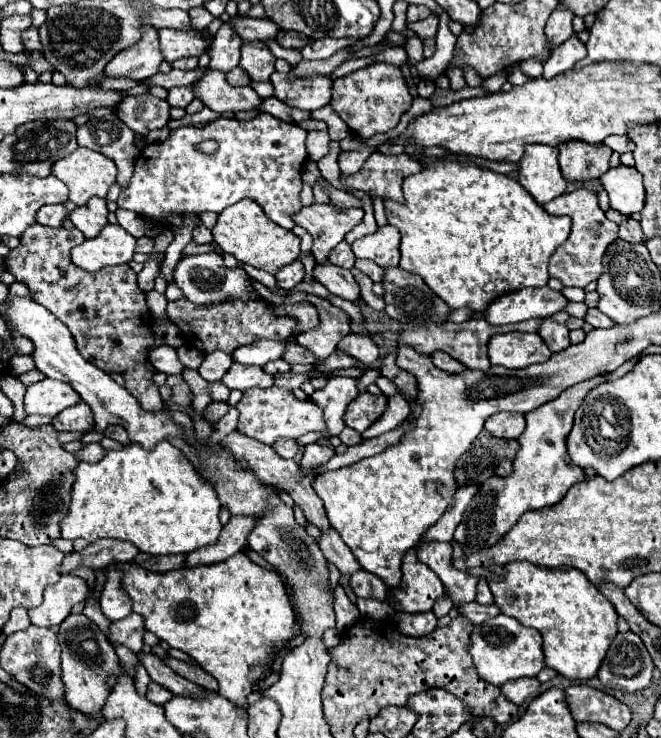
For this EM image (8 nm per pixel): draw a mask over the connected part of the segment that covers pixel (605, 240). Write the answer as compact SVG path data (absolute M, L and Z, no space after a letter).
M576 189L572 193L564 193L548 203L542 205L550 215L568 215L572 217L572 233L558 249L556 255L550 257L550 277L556 277L562 281L564 287L586 287L588 283L596 281L604 269L602 269L602 257L610 243L618 239L618 225L612 223L602 209L598 207L596 191L590 189Z

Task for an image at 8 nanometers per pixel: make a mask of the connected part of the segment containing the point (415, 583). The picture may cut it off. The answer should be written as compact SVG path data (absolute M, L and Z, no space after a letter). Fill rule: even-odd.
M416 547L406 551L402 559L402 583L392 591L396 609L406 613L424 613L430 611L434 601L444 595L444 587L436 573L420 563L416 557Z

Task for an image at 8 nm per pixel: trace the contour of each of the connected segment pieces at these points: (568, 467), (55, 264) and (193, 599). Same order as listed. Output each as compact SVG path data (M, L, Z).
M592 377L582 383L576 383L576 387L568 387L568 391L562 391L562 395L552 403L544 403L542 407L526 415L526 429L518 437L520 451L516 455L512 475L510 477L494 475L492 479L484 481L480 485L478 495L472 499L468 511L464 513L460 525L456 527L454 541L458 541L464 555L472 555L492 547L516 525L520 515L532 509L556 505L574 483L586 479L582 467L576 467L568 459L564 443L568 429L572 429L572 419L576 409L592 391L592 387L598 387L604 381L606 381L604 377Z
M34 223L22 233L20 245L6 257L6 271L24 283L34 299L70 329L84 359L96 363L102 371L124 375L126 387L140 399L140 407L146 407L146 411L160 411L164 401L158 393L158 385L152 381L154 373L146 365L146 349L154 345L146 293L136 287L136 273L126 263L96 273L76 267L70 261L70 251L82 243L82 237L82 231L76 227L48 229Z
M242 551L230 559L214 565L200 565L194 569L178 569L168 573L150 573L134 563L116 565L124 571L122 587L134 601L134 613L144 617L146 629L166 641L170 647L184 651L194 659L206 673L216 677L220 685L220 695L248 707L246 695L252 691L252 685L260 681L274 661L274 655L284 649L284 643L294 637L294 611L284 595L284 583L280 577L266 567L252 563Z

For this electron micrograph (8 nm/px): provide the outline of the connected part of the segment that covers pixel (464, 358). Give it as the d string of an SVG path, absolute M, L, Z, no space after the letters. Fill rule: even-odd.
M468 319L464 323L444 323L440 327L412 327L412 325L404 325L404 331L400 335L400 343L410 345L410 347L414 347L416 351L420 351L424 355L432 355L434 351L446 351L450 357L454 357L456 361L464 363L468 369L488 371L490 361L488 361L486 345L488 345L492 335L510 331L537 332L541 323L542 319L531 319L515 324L494 326L488 325L484 319Z

